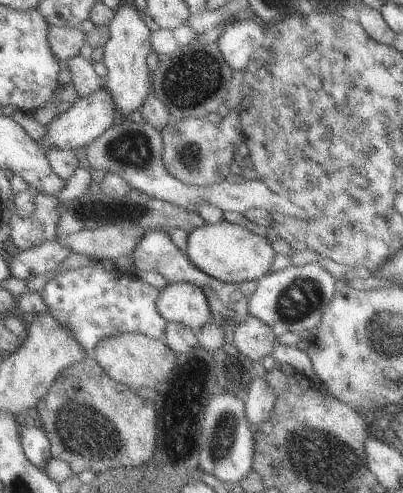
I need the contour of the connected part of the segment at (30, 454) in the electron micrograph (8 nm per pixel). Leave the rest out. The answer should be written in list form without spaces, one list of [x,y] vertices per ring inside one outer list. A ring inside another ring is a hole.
[[[24,426],[20,443],[26,459],[45,471],[46,463],[53,458],[52,446],[45,431],[40,427]]]

